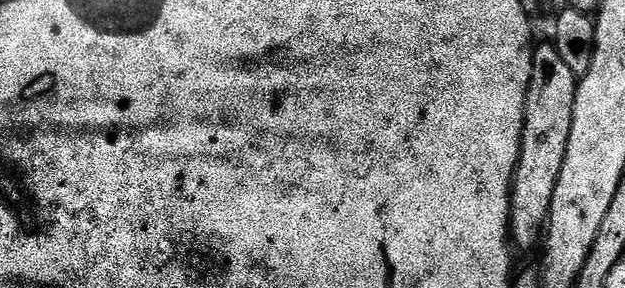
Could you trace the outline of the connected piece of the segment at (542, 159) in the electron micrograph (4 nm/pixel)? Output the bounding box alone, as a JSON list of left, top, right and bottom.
[510,44,579,250]

